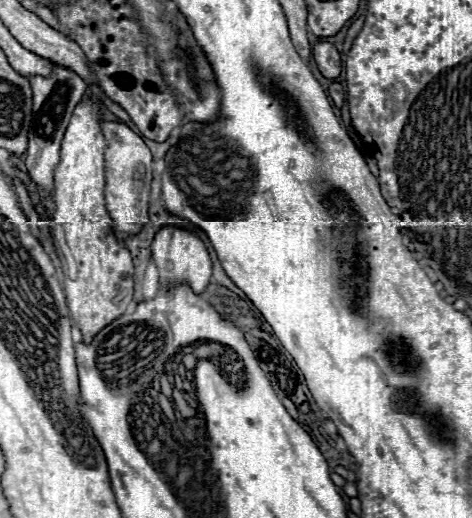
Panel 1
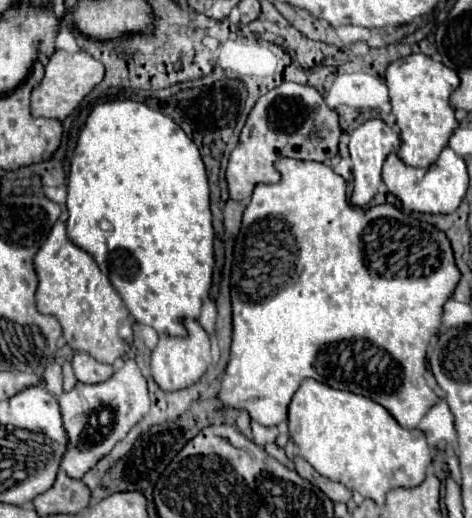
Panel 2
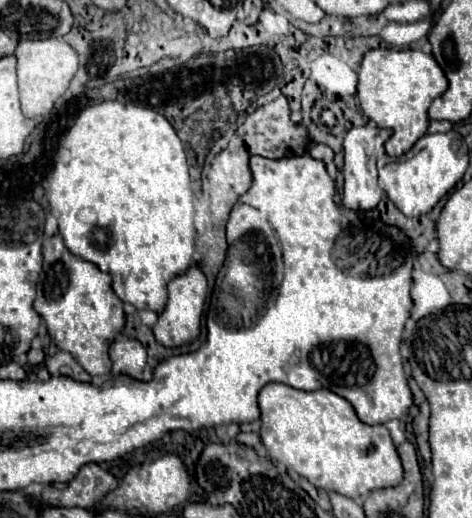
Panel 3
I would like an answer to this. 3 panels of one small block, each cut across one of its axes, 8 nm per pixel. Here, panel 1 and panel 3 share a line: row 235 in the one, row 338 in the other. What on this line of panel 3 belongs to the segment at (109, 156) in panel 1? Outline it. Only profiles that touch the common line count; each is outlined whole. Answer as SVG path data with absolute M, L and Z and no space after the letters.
M116 338L110 346L112 374L126 374L136 380L148 382L152 368L146 362L146 348L136 338Z

